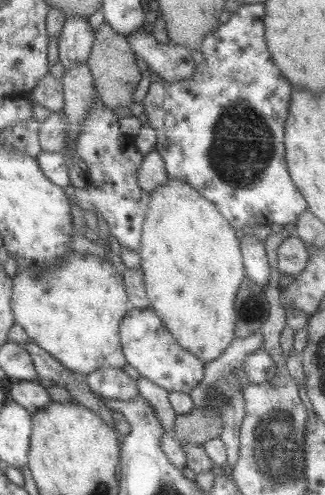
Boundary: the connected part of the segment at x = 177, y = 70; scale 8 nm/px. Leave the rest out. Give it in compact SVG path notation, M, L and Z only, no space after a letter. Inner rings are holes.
M140 27L126 38L136 56L140 56L147 64L147 68L155 72L160 78L174 83L184 81L194 73L196 64L190 57L190 49L178 43L158 43L151 32L146 33Z

